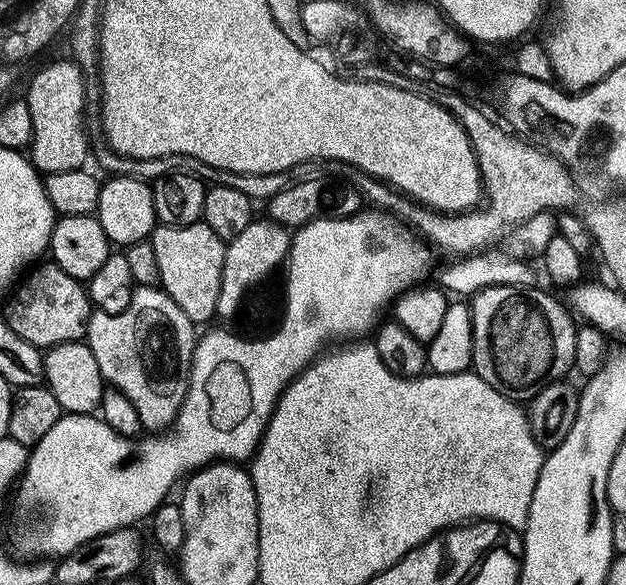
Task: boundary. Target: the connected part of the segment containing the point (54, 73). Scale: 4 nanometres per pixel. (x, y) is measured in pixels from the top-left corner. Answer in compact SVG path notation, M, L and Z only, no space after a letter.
M73 59L46 65L30 81L24 100L32 115L32 139L28 156L39 174L83 168L92 153L91 138L86 138L87 102L82 69Z

